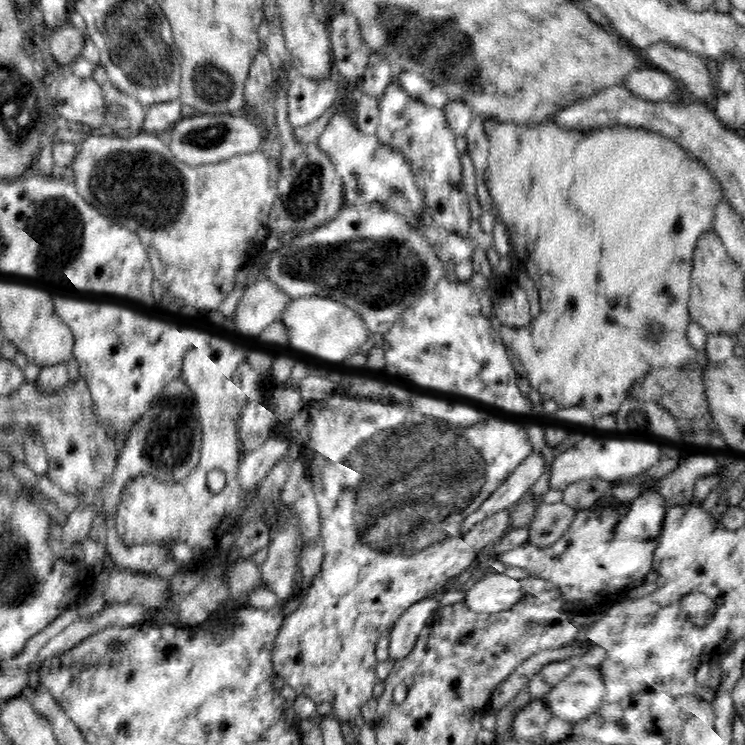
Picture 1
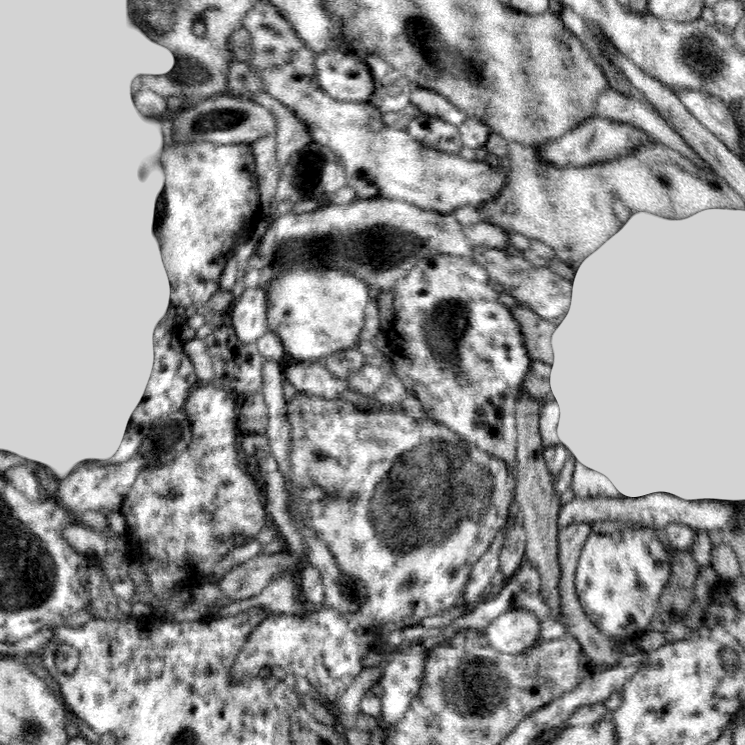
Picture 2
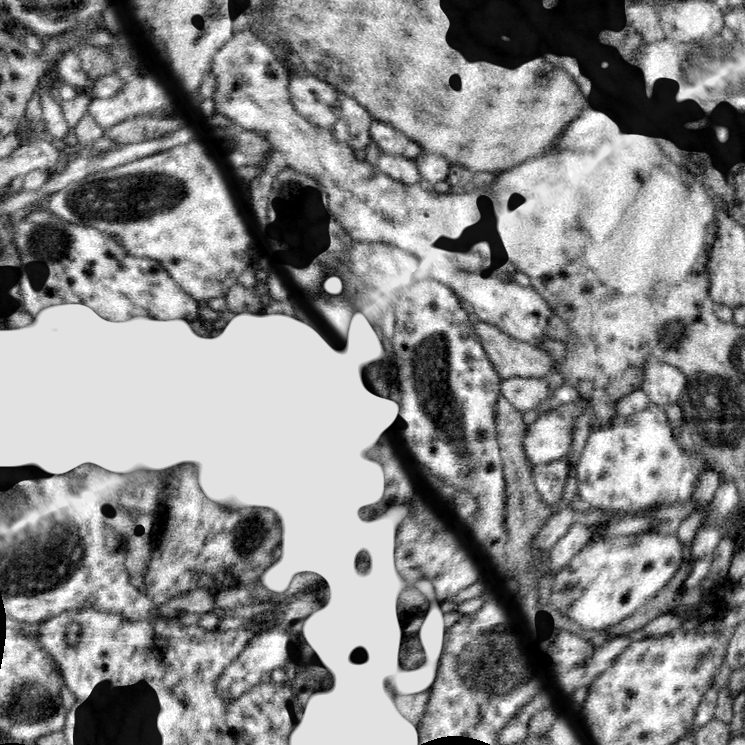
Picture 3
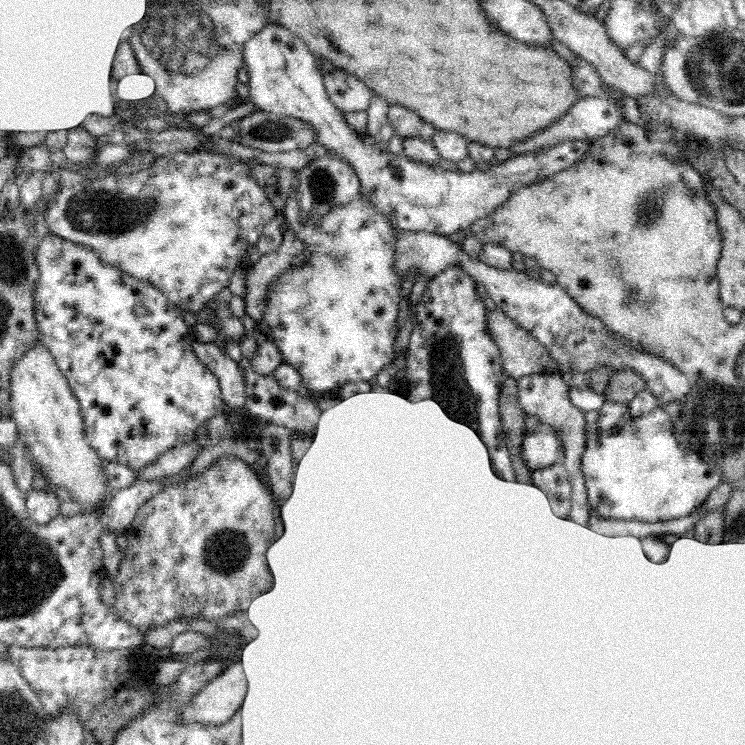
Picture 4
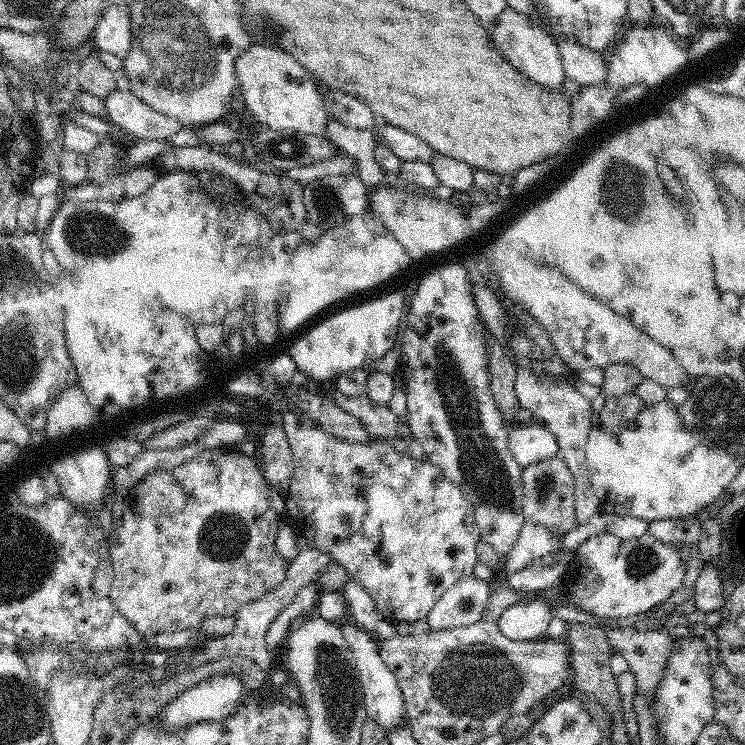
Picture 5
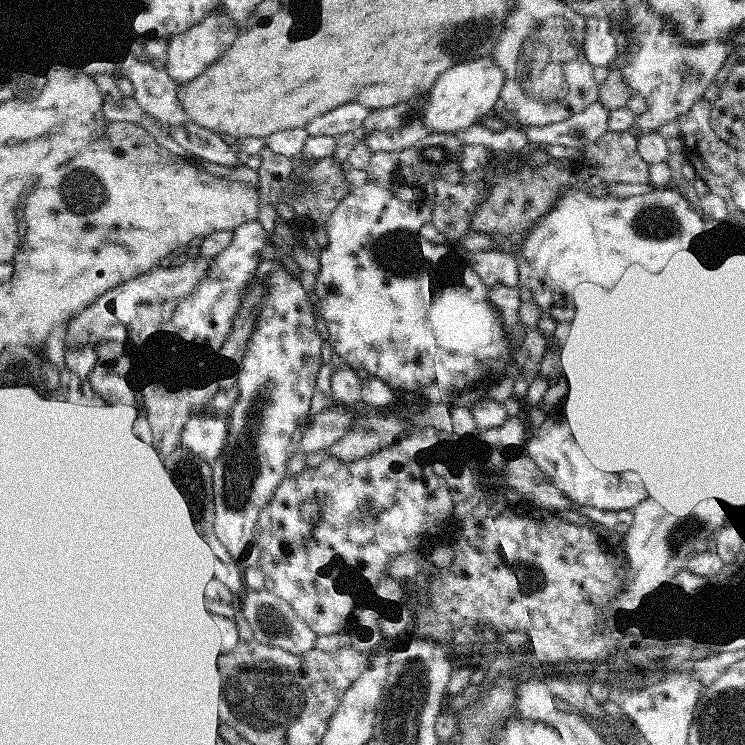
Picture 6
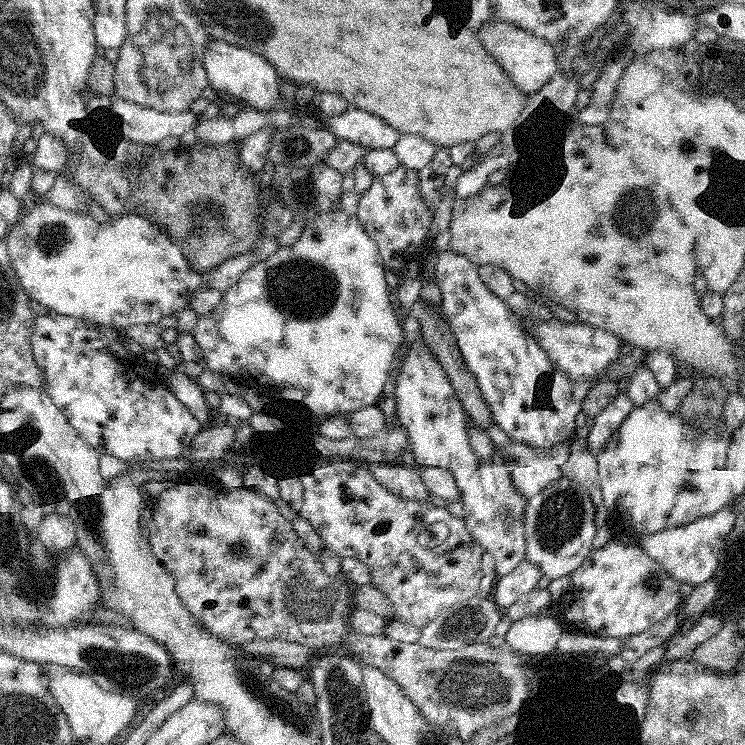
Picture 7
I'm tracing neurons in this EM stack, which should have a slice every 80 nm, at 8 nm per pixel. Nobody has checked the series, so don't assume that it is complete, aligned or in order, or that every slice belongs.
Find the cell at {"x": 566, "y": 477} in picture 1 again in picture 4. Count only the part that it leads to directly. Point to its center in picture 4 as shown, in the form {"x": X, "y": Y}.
{"x": 639, "y": 475}

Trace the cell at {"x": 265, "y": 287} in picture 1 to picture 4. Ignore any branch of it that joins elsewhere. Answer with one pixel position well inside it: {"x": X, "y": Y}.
{"x": 268, "y": 358}

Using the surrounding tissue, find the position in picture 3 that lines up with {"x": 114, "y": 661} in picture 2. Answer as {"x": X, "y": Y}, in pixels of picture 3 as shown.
{"x": 120, "y": 641}

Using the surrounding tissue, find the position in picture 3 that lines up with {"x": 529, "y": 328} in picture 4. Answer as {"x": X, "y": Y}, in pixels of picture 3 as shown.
{"x": 510, "y": 336}

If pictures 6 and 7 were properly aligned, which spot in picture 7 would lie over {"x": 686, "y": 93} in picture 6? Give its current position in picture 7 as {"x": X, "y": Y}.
{"x": 15, "y": 71}

